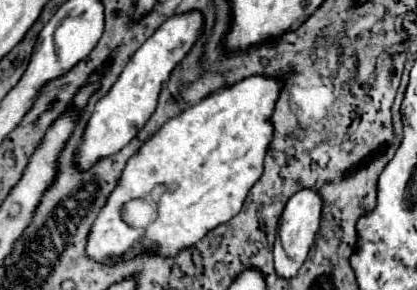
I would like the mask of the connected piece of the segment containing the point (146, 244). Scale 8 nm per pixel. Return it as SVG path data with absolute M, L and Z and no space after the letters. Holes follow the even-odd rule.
M255 75L243 79L181 111L141 143L89 229L85 255L105 265L145 253L175 257L211 229L235 217L249 189L263 173L265 151L273 137L269 117L281 85L275 77ZM129 199L145 199L155 207L153 221L145 229L131 229L121 219L121 207Z

